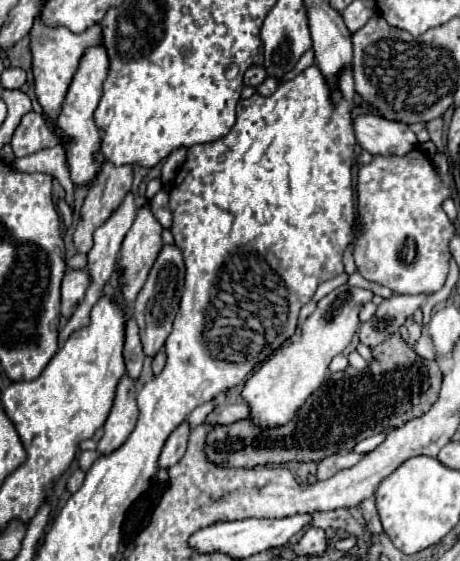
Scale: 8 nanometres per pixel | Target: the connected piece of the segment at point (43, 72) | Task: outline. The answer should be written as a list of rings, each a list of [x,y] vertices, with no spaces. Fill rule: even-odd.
[[[40,16],[34,18],[34,26],[30,30],[30,52],[32,52],[32,72],[34,72],[34,94],[48,118],[54,120],[54,134],[60,138],[64,150],[70,146],[70,138],[56,126],[56,120],[62,110],[64,96],[68,92],[68,86],[78,70],[78,64],[84,56],[84,52],[92,46],[102,44],[102,30],[100,24],[94,24],[86,28],[82,34],[74,34],[64,26],[44,26]]]

